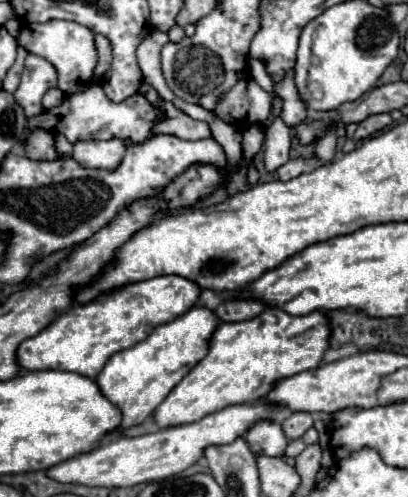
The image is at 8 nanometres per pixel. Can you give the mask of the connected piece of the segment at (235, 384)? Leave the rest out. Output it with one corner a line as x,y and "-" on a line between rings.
266,307
262,315
240,321
240,323
220,323
218,329
212,333
208,343
208,353
198,365
170,391
170,395
154,409
152,419
158,427
172,427
172,425
186,425
202,419
208,413
220,411
228,405
236,403
254,403
266,393
272,391
272,387
286,377
292,377
296,373
314,369
320,365
320,359
330,343
326,343
326,317
320,311
314,311
310,315
294,317
278,307

